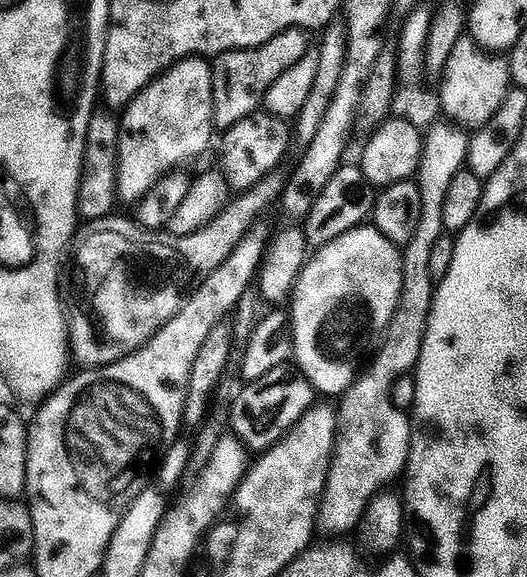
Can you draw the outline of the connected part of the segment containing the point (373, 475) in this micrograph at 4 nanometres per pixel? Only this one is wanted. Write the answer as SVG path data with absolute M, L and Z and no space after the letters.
M437 124L427 131L424 139L424 155L420 161L418 171L418 185L422 196L422 212L418 220L418 228L414 232L414 240L403 247L404 279L402 280L402 296L396 309L396 314L389 324L384 347L380 355L372 362L368 371L361 373L352 386L339 399L338 405L338 433L336 449L332 456L332 465L328 467L328 483L324 486L324 495L318 503L318 526L328 534L348 534L359 527L368 511L372 499L381 493L396 477L403 475L408 469L408 454L412 451L412 435L414 426L408 423L408 418L392 403L392 385L404 373L415 371L416 363L420 360L424 333L428 330L428 317L432 311L432 295L434 293L434 278L432 282L432 253L440 242L440 237L446 234L443 224L443 204L446 194L450 191L450 184L456 174L465 169L468 160L468 144L470 138L463 129L454 124Z

